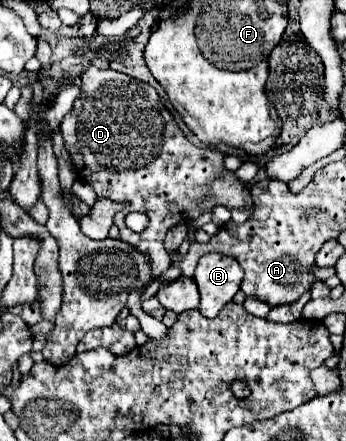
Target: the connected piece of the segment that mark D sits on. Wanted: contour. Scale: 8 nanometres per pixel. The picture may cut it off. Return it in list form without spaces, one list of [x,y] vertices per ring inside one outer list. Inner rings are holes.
[[[89,66],[89,68],[83,70],[83,74],[81,74],[81,86],[79,86],[79,88],[81,88],[81,94],[77,96],[79,100],[75,100],[71,112],[65,116],[65,120],[63,120],[63,124],[61,124],[61,134],[63,134],[63,140],[65,140],[65,148],[67,148],[69,156],[71,156],[71,162],[73,162],[73,166],[75,166],[77,174],[79,174],[81,178],[85,178],[87,182],[91,180],[89,184],[95,188],[97,196],[101,196],[101,198],[109,198],[109,200],[113,200],[113,202],[121,202],[121,204],[125,204],[125,208],[115,216],[115,224],[119,226],[121,240],[125,240],[125,242],[129,242],[131,246],[135,246],[137,250],[149,254],[149,258],[151,258],[151,266],[153,266],[153,272],[159,274],[159,272],[165,272],[165,270],[171,266],[171,258],[169,258],[169,254],[167,254],[165,248],[163,248],[165,234],[167,234],[167,230],[169,230],[171,226],[175,226],[175,224],[179,224],[179,222],[189,224],[189,222],[193,222],[193,220],[199,216],[201,210],[205,210],[205,208],[215,208],[215,206],[219,206],[219,204],[227,206],[229,210],[231,210],[231,208],[253,208],[251,192],[249,192],[247,184],[239,182],[239,180],[235,178],[233,172],[229,172],[229,170],[223,168],[223,154],[221,154],[219,150],[215,150],[215,148],[199,148],[199,146],[193,146],[193,144],[183,136],[183,132],[179,130],[177,122],[173,120],[173,116],[169,114],[169,110],[167,110],[167,108],[163,106],[163,102],[159,100],[159,94],[157,94],[155,88],[151,88],[149,84],[139,82],[139,80],[127,76],[127,74],[115,72],[115,70],[101,70],[101,68],[95,68],[95,66]],[[129,212],[143,212],[143,214],[149,216],[149,226],[147,226],[141,234],[135,234],[135,232],[131,232],[131,230],[125,226],[125,216],[127,216]]]

